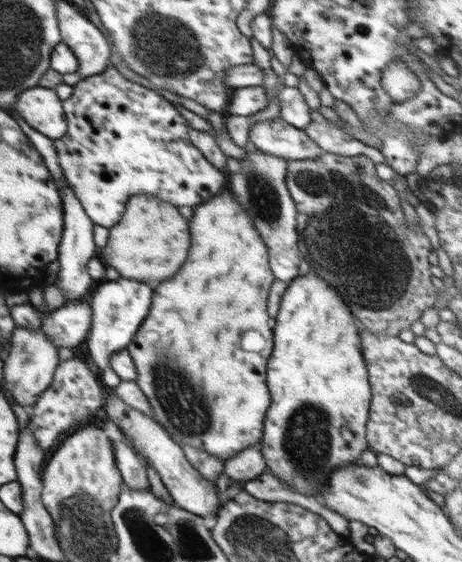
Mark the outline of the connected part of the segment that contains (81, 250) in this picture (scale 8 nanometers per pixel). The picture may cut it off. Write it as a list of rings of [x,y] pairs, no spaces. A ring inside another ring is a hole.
[[[66,178],[64,181],[63,185],[65,187],[59,189],[60,195],[63,197],[62,201],[65,211],[64,228],[59,246],[59,255],[56,259],[59,262],[59,271],[55,275],[55,279],[59,283],[59,288],[63,290],[67,303],[81,302],[85,295],[89,293],[91,285],[93,285],[93,279],[91,279],[88,272],[88,263],[95,255],[95,249],[97,249],[97,246],[94,244],[94,227],[96,224],[85,213],[81,202],[77,199]]]

